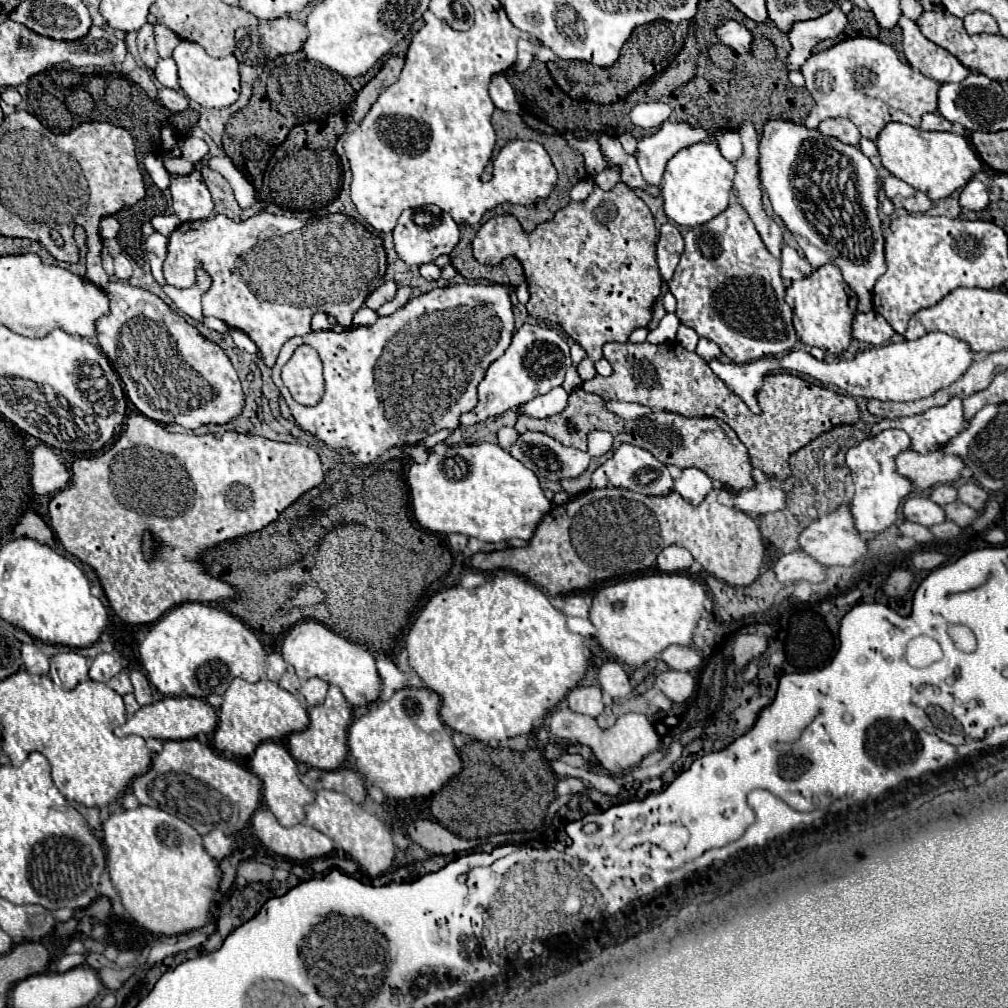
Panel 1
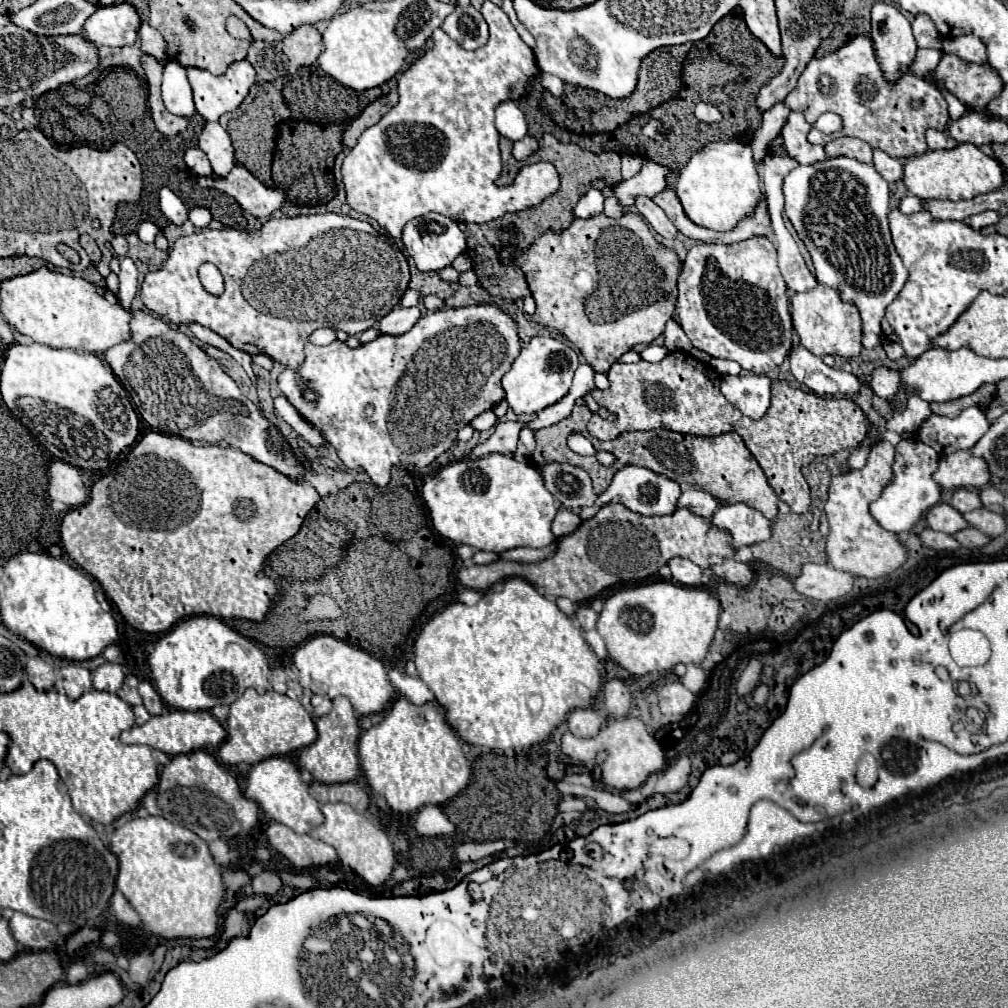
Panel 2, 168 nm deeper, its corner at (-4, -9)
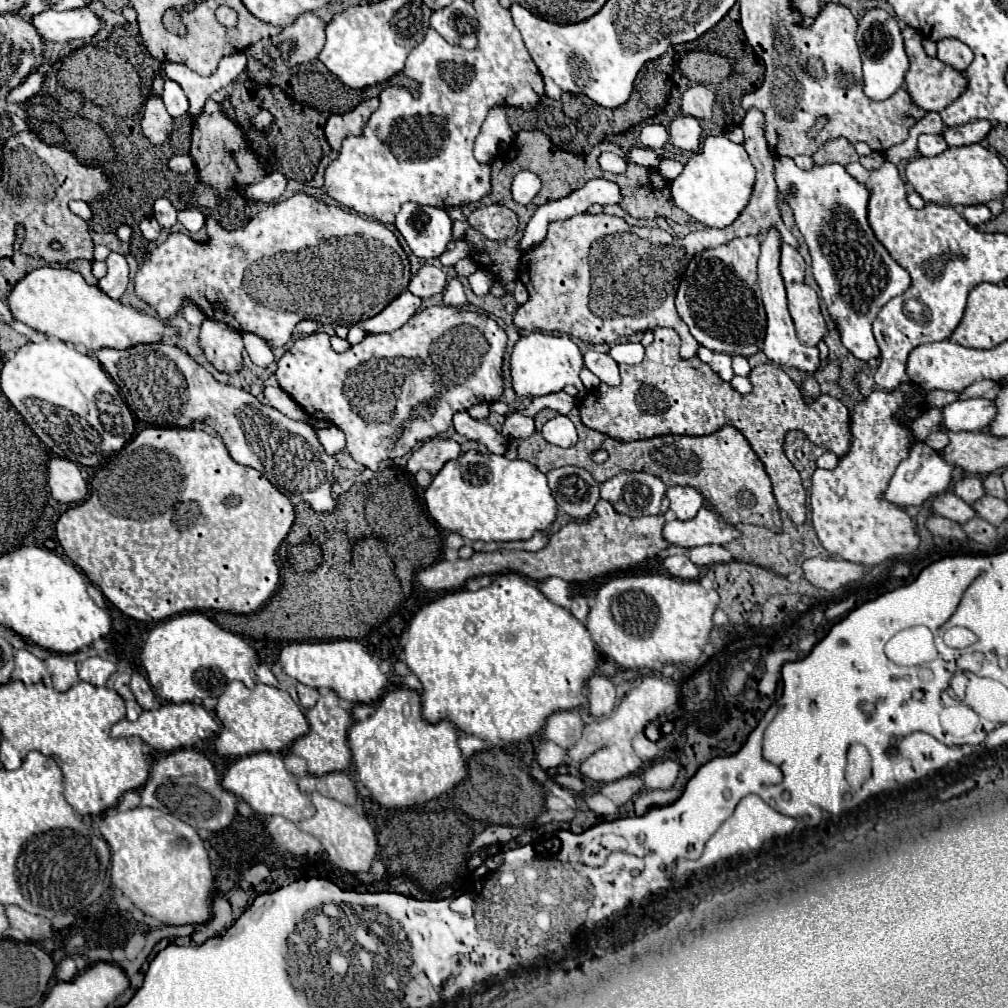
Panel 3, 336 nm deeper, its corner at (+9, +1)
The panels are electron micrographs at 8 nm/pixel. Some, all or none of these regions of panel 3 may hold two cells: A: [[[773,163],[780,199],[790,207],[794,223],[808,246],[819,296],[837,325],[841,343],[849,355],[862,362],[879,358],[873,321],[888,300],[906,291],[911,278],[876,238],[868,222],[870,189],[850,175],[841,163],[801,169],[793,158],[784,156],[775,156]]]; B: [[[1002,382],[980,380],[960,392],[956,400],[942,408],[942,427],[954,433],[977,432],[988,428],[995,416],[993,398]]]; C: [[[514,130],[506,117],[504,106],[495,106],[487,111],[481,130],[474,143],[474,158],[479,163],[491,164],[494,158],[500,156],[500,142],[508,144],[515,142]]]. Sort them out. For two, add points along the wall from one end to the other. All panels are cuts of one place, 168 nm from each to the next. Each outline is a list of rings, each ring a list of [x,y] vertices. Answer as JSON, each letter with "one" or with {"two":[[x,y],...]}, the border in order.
{"A":"one","B":{"two":[[991,399],[989,397],[971,397],[959,400]]},"C":"one"}

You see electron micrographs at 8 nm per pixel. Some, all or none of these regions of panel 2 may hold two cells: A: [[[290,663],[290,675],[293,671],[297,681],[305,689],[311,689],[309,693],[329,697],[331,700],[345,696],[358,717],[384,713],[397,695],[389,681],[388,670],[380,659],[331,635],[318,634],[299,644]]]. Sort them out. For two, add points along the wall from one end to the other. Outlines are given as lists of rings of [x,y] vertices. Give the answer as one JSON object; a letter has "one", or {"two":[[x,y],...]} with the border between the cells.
{"A":"one"}

